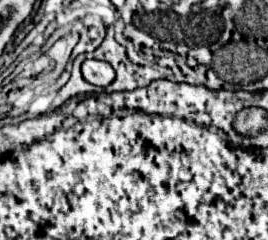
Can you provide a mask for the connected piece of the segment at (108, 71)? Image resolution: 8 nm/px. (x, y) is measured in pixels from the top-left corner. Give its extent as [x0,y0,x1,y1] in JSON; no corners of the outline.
[82,60,114,88]

